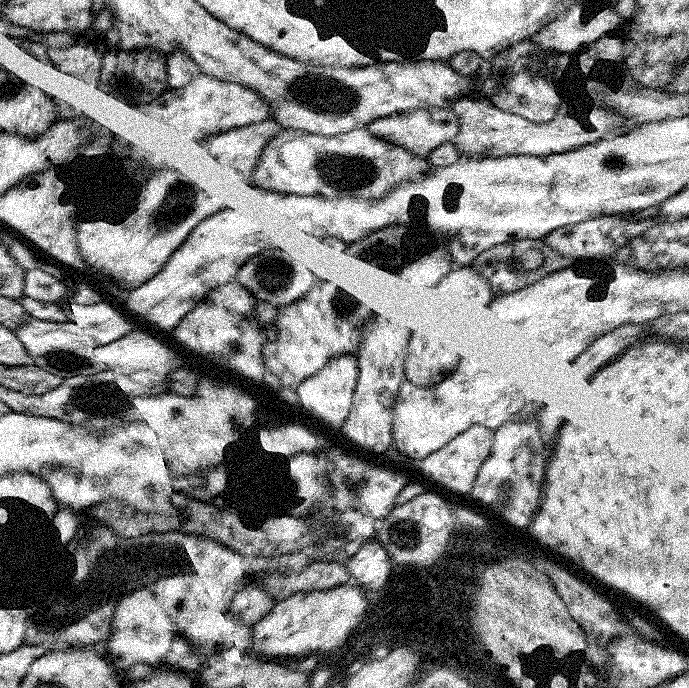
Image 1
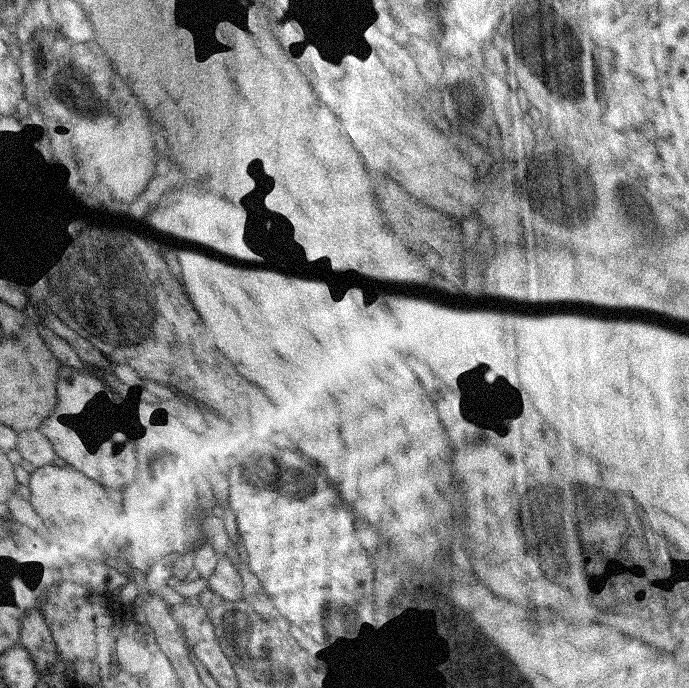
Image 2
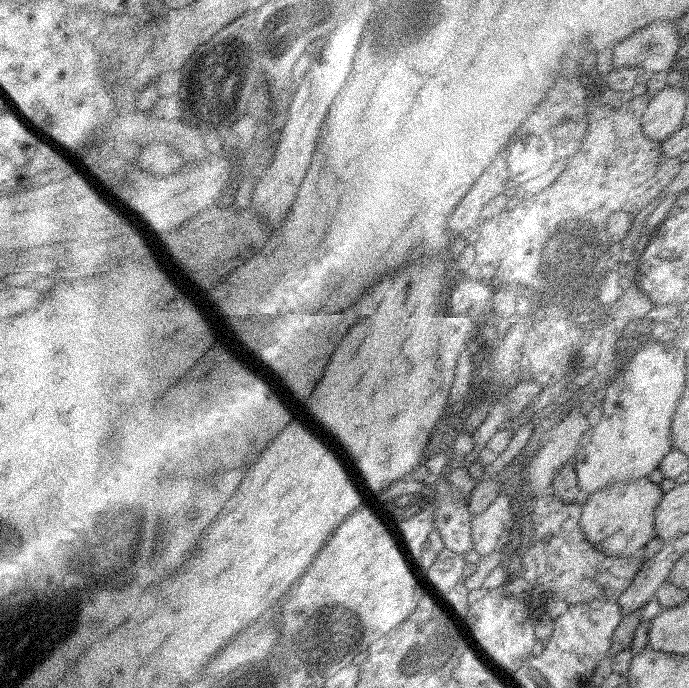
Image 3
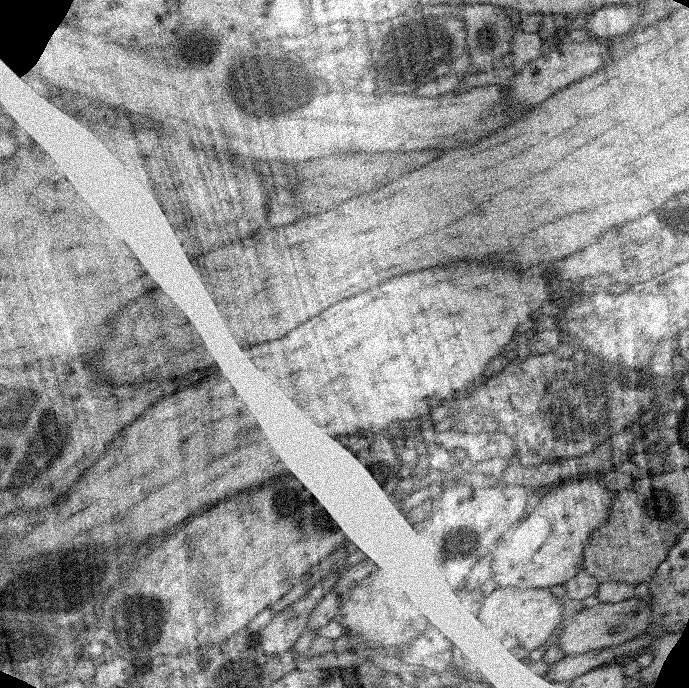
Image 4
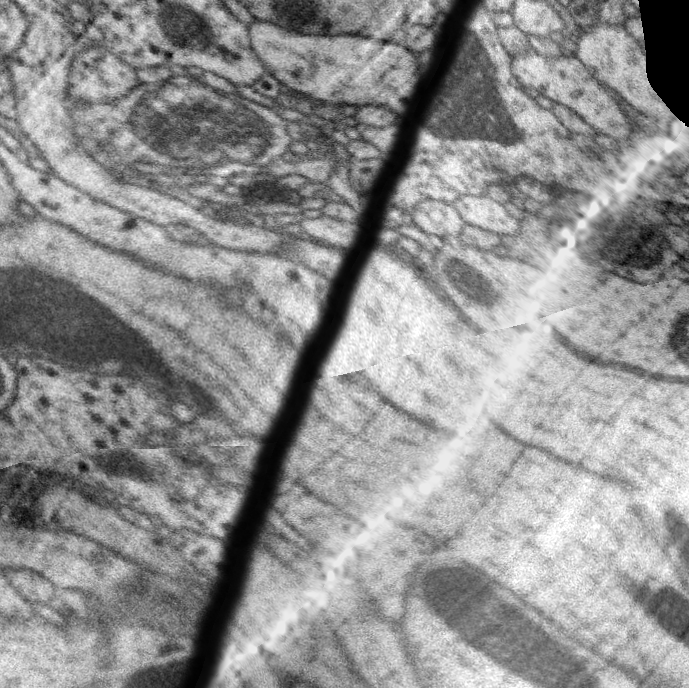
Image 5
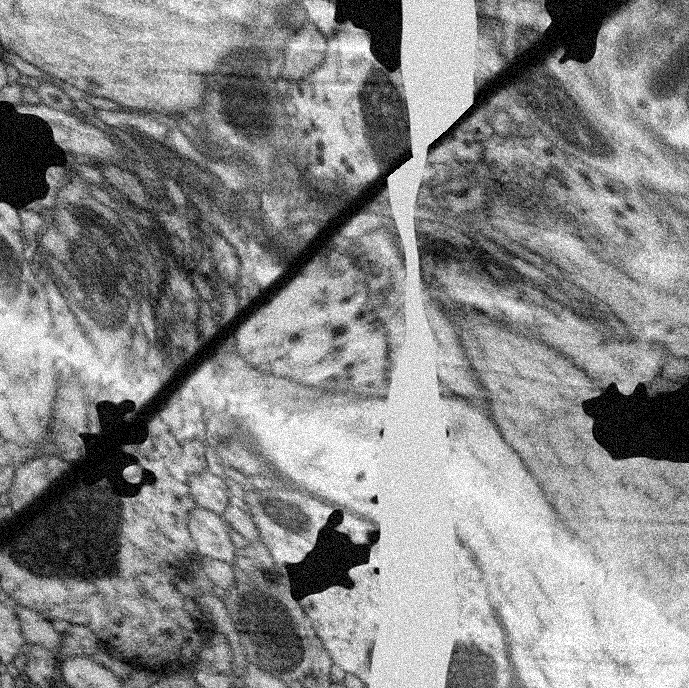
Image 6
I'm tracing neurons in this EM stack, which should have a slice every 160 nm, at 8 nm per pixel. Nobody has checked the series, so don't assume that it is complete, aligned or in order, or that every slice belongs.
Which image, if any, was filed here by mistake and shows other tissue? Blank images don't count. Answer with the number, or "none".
1

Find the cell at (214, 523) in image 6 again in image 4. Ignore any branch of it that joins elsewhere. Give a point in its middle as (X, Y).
(279, 638)

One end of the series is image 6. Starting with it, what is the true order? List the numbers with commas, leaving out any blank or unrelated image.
6, 5, 3, 4, 2

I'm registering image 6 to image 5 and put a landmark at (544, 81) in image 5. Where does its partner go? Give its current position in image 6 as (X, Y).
(58, 635)

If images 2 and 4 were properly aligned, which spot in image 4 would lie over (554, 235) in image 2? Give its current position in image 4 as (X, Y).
(259, 129)

